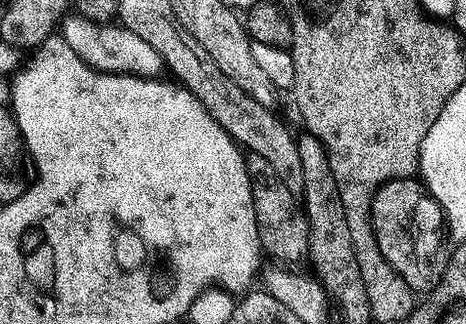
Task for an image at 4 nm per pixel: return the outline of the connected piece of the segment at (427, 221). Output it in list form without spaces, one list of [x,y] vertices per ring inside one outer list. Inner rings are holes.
[[[398,177],[395,181],[384,182],[373,195],[372,225],[378,247],[394,271],[400,273],[413,291],[431,290],[432,265],[428,256],[432,249],[428,245],[436,245],[446,237],[446,222],[440,205],[423,184],[412,177]]]

